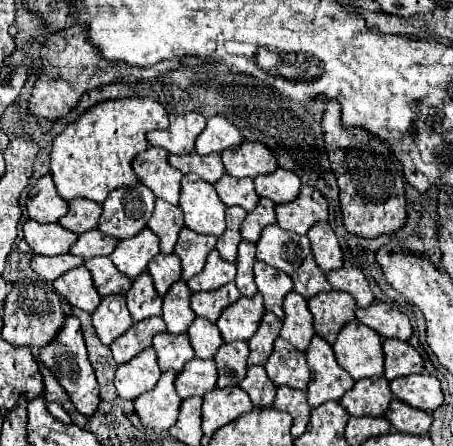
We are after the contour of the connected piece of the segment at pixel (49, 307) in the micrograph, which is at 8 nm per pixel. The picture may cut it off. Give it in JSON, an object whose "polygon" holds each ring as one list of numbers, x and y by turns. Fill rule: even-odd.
{"polygon":[[24,278,18,282,18,286,12,284,12,290,4,302,2,338,12,346,42,348,56,336,56,332,62,326,62,320,64,320,64,310,54,286,46,280]]}

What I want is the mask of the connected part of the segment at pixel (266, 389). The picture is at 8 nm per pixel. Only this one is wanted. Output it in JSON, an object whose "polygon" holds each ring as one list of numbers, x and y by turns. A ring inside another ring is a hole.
{"polygon":[[250,366,246,378,240,382,240,386,250,394,252,404,256,408,272,406,274,396,276,396,276,386,268,378,264,366]]}

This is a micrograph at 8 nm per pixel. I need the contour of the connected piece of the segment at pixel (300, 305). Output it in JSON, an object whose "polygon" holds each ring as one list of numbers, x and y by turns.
{"polygon":[[294,290,288,292,288,296,284,298,284,310,286,310,286,318,280,330,280,338,284,338,300,352,306,352,306,348,310,346,316,334,306,298,296,294]]}

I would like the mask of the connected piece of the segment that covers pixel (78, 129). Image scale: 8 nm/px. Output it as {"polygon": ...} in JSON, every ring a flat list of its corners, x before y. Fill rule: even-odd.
{"polygon":[[152,98,106,100,92,106,54,138,50,174,58,194,66,202,74,198,88,198,102,204,108,192,122,186,136,186,138,178,132,170,132,158,148,148,146,132,164,128,168,128,168,112]]}

